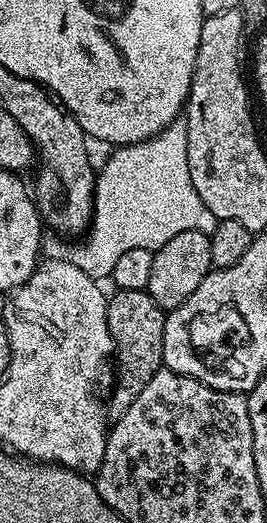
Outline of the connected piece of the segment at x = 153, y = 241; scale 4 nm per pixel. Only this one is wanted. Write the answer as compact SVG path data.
M176 119L156 137L136 145L120 145L110 152L111 158L103 169L101 165L95 179L95 206L85 236L76 240L68 253L68 242L62 236L44 236L41 249L50 260L68 260L81 267L85 275L107 279L125 251L136 247L157 250L181 231L212 233L217 219L201 203L201 195L197 195L197 187L189 179L186 120Z

